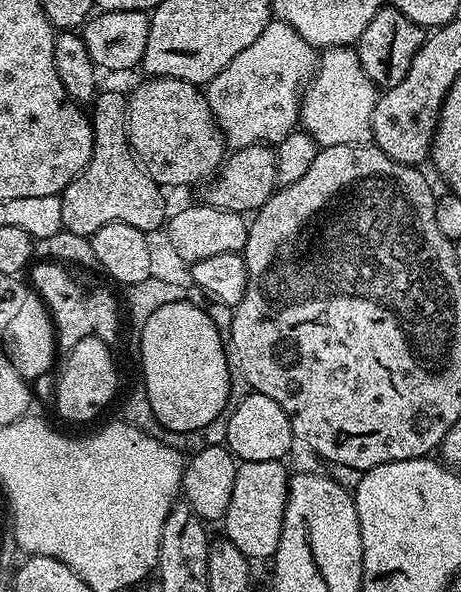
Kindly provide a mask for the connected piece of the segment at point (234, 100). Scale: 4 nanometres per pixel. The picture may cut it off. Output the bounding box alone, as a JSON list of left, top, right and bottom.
[204,18,319,149]

